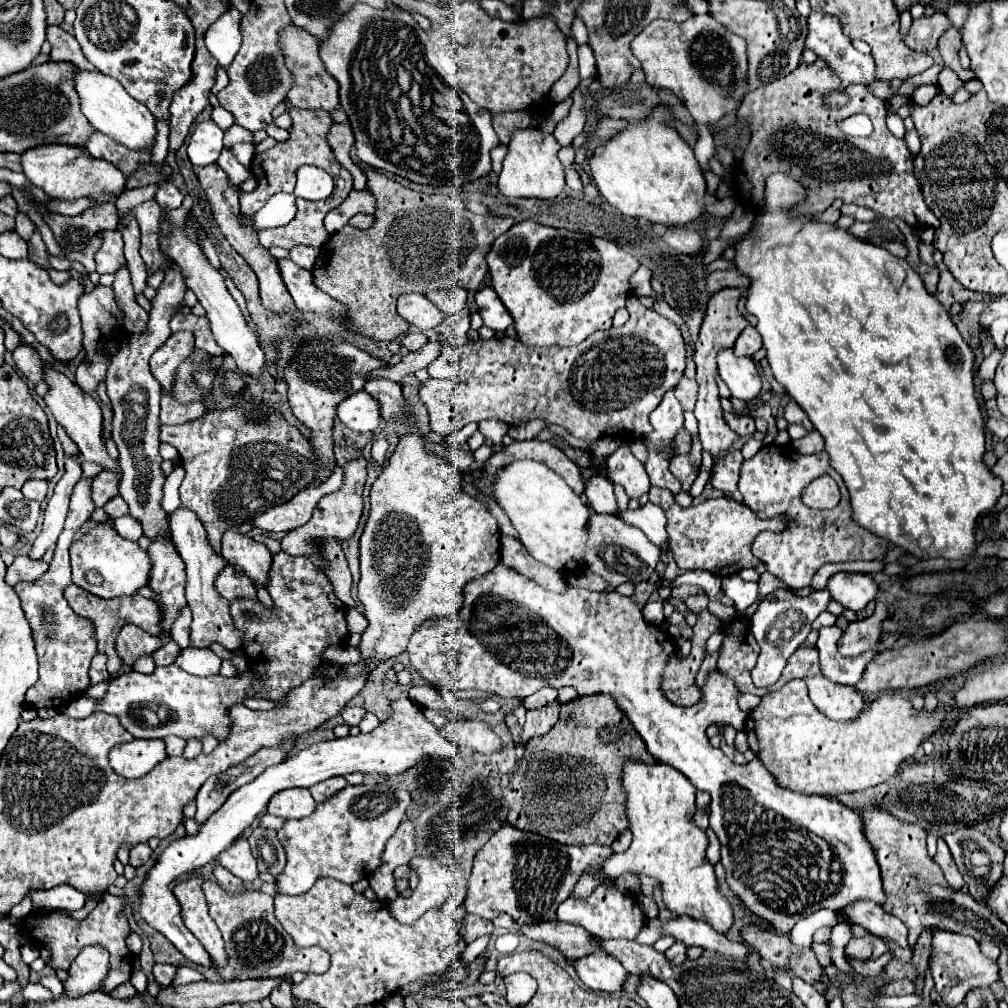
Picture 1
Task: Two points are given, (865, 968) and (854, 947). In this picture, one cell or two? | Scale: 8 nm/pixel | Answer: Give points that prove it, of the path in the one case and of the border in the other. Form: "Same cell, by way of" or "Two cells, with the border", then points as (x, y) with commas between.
Two cells, with the border (849, 960), (863, 961), (868, 959), (875, 959), (881, 957), (883, 954), (886, 954), (889, 950)

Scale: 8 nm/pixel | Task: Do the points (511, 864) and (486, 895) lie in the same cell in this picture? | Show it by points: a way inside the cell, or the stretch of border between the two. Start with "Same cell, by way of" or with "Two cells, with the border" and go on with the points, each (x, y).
Same cell, by way of (500, 884)

